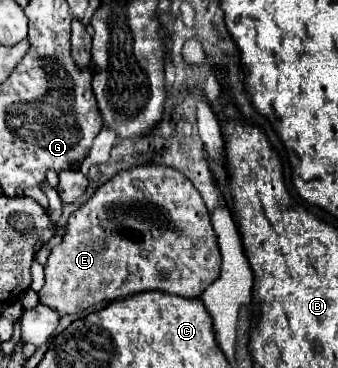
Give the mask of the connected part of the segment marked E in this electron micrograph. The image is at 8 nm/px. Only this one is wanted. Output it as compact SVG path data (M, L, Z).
M164 164L134 166L104 182L88 202L72 212L60 250L52 250L46 262L46 284L38 296L44 306L60 314L78 314L94 304L122 300L144 290L164 290L184 298L198 298L220 276L220 264L220 248L208 208L194 184L182 172Z

